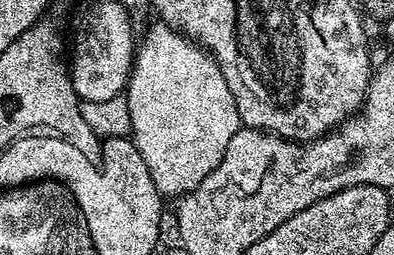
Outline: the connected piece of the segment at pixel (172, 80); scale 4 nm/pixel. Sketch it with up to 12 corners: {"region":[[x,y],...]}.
{"region":[[161,22],[137,41],[129,135],[159,196],[240,127],[218,63]]}

